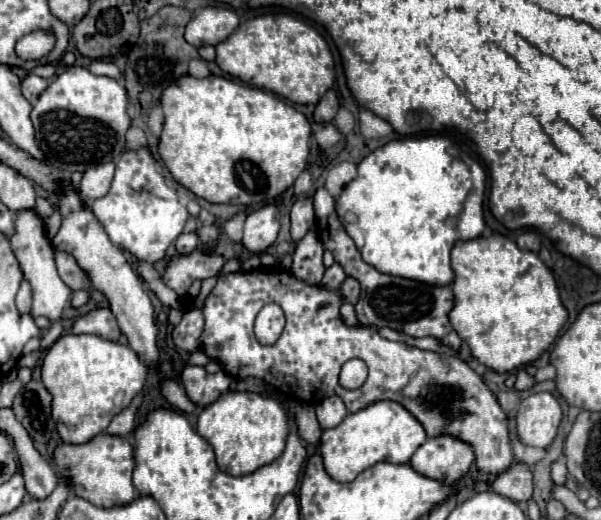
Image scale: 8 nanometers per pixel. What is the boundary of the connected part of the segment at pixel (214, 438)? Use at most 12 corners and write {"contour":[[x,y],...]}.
{"contour":[[228,391],[198,415],[216,463],[246,475],[274,461],[288,411]]}

